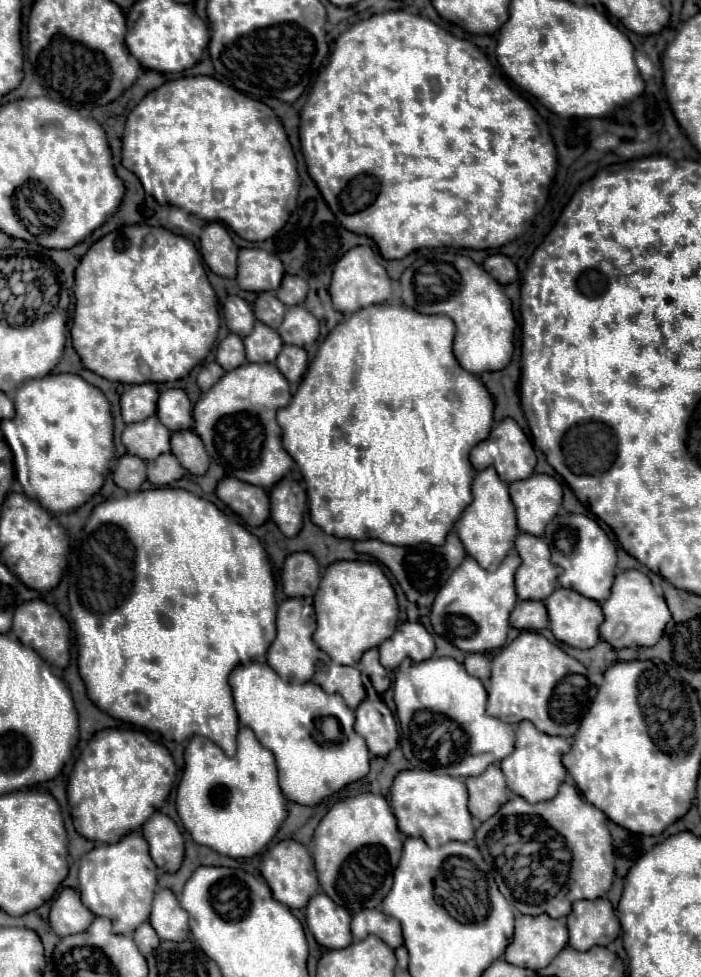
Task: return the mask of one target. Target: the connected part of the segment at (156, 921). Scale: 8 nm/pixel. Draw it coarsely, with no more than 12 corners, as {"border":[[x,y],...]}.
{"border":[[170,889],[154,897],[150,925],[164,941],[188,937],[188,913]]}

